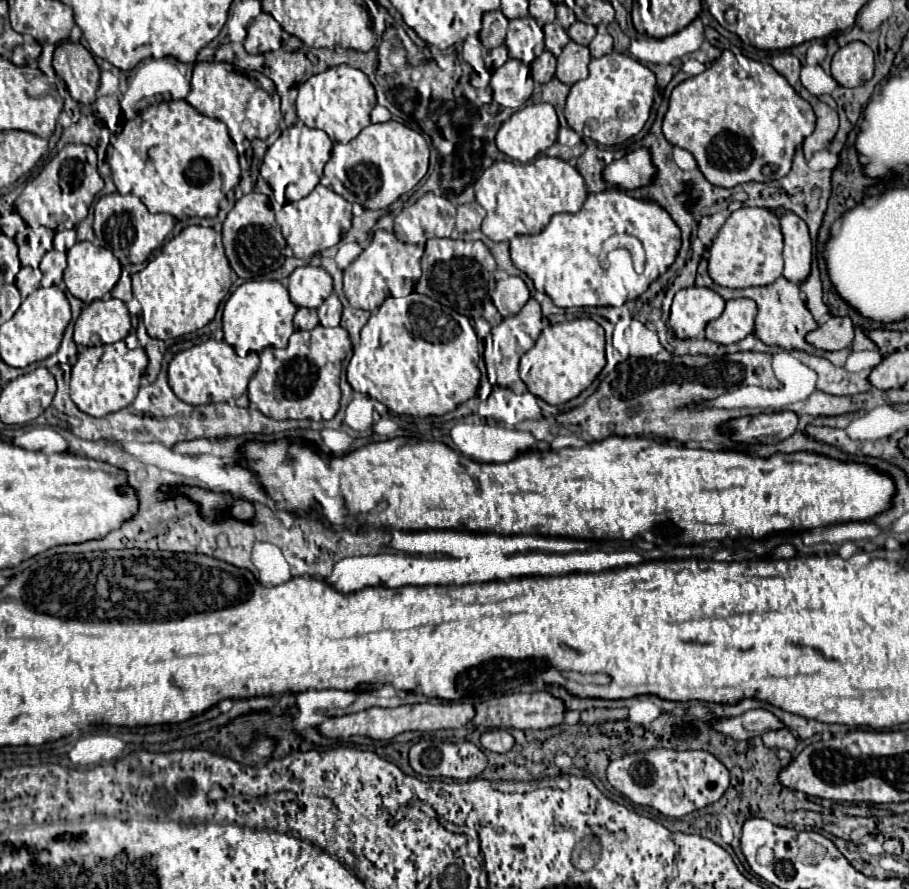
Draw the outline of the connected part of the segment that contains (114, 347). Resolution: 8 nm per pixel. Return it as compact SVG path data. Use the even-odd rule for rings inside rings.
M123 340L109 346L105 344L85 348L71 369L71 400L77 404L79 410L83 410L89 416L101 418L111 412L117 412L135 400L145 368L147 368L145 350L143 348L129 350Z

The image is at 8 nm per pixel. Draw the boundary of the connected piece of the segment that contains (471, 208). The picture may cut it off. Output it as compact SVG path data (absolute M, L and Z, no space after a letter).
M463 204L457 208L456 214L456 229L465 234L480 229L483 218L485 218L486 212L477 204Z

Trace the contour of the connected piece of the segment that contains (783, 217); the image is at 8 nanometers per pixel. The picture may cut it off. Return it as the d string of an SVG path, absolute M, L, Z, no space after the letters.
M773 210L773 212L781 220L781 232L783 232L783 240L785 240L783 276L789 278L791 282L801 284L809 276L811 252L813 252L807 224L789 210Z

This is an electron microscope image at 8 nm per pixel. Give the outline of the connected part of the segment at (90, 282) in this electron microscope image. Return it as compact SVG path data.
M77 242L67 250L63 282L67 290L85 304L111 292L119 276L121 264L109 250L95 246L93 242Z

